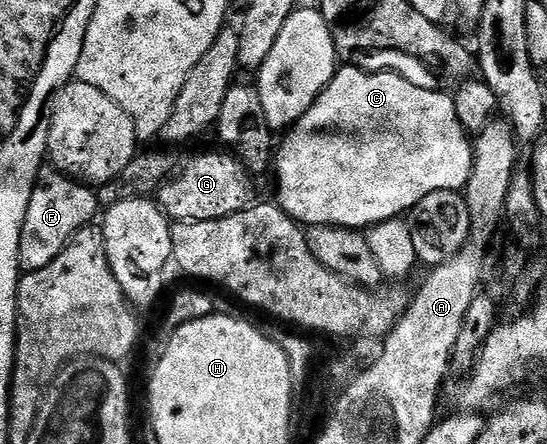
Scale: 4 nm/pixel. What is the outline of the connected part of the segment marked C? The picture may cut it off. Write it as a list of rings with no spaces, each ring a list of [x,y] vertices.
[[[340,67],[332,80],[327,83],[325,90],[309,106],[309,110],[296,122],[292,124],[287,136],[282,137],[277,148],[277,155],[273,160],[273,173],[275,180],[279,183],[279,197],[277,203],[285,210],[300,226],[333,226],[334,228],[354,228],[356,230],[367,230],[372,225],[383,223],[395,217],[402,217],[416,208],[422,200],[429,198],[429,194],[438,192],[459,192],[467,187],[473,162],[475,161],[475,150],[472,137],[461,126],[457,118],[455,101],[450,95],[443,92],[434,92],[431,88],[422,88],[395,72],[362,72],[359,68]]]

